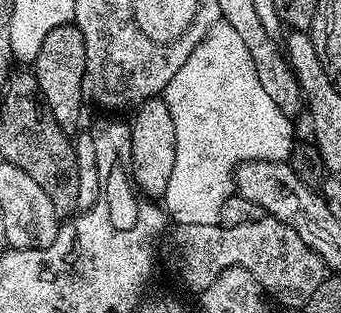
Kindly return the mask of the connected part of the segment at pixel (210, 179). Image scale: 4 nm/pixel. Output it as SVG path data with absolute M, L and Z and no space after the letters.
M216 22L207 36L203 36L191 56L187 56L187 64L183 64L183 68L171 76L163 97L171 112L171 120L175 120L175 166L171 168L171 180L167 180L163 206L168 217L177 221L178 227L217 222L217 213L219 208L223 208L223 200L234 193L238 164L251 160L283 162L294 148L294 123L283 112L279 112L271 96L263 92L259 76L255 76L255 64L251 64L251 52L247 52L235 28L226 22Z

